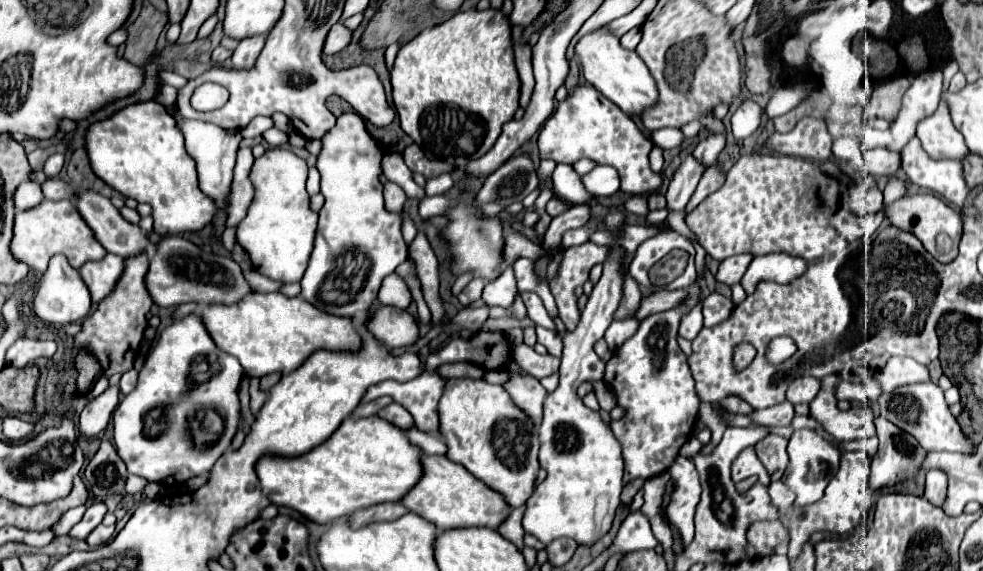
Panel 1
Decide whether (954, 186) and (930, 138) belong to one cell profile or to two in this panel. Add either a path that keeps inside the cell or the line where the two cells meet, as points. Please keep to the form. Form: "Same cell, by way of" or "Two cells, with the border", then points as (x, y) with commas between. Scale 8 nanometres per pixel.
Two cells, with the border (916, 137), (919, 138), (923, 145), (923, 150), (931, 158), (962, 161)

